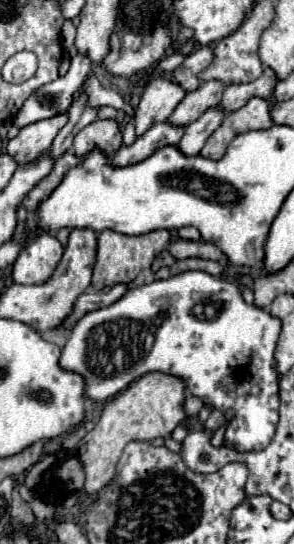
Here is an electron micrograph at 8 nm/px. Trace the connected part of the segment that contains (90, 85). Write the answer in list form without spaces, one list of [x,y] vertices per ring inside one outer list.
[[[89,72],[87,80],[83,82],[83,88],[85,88],[87,96],[89,96],[89,106],[91,108],[101,108],[101,106],[113,106],[117,110],[125,108],[123,98],[115,90],[103,88],[101,82],[99,82],[99,78],[95,76],[95,72]]]

